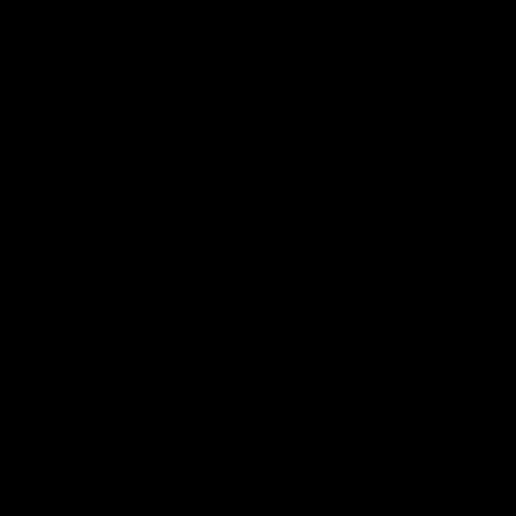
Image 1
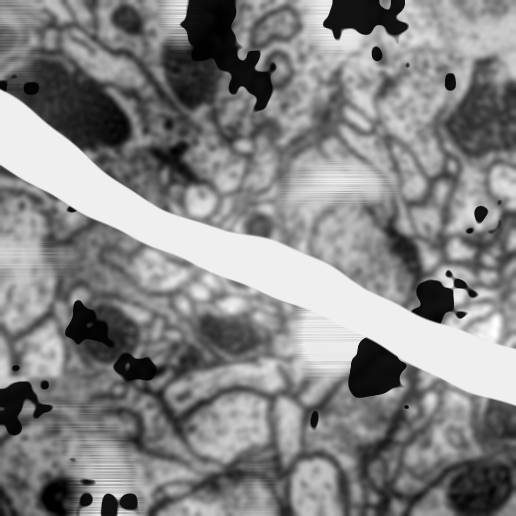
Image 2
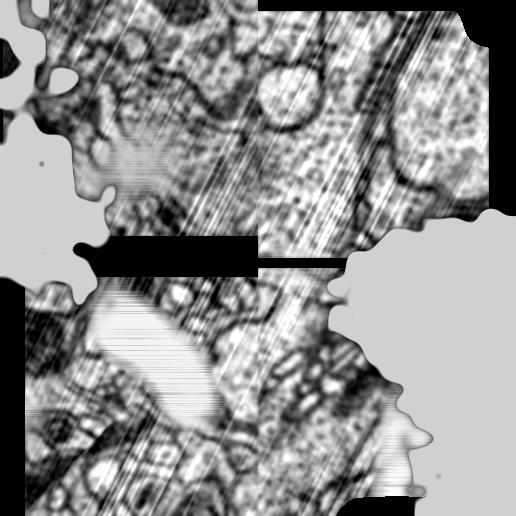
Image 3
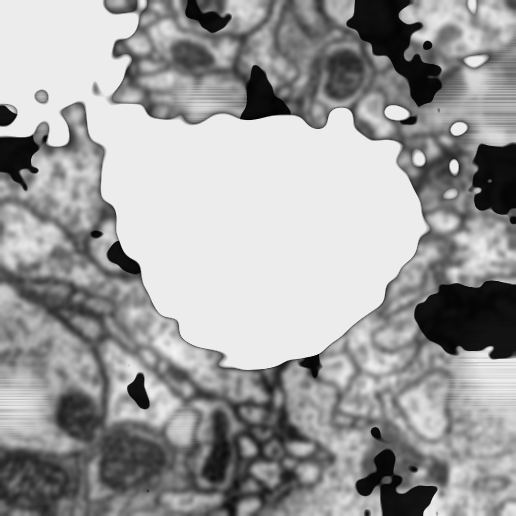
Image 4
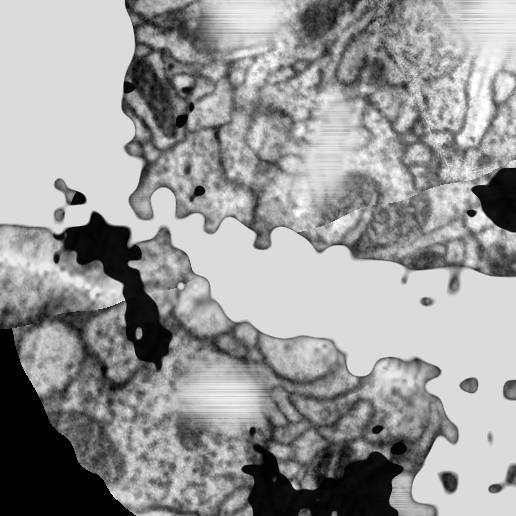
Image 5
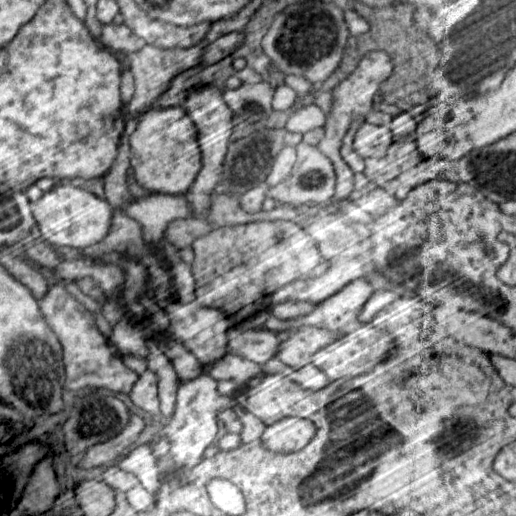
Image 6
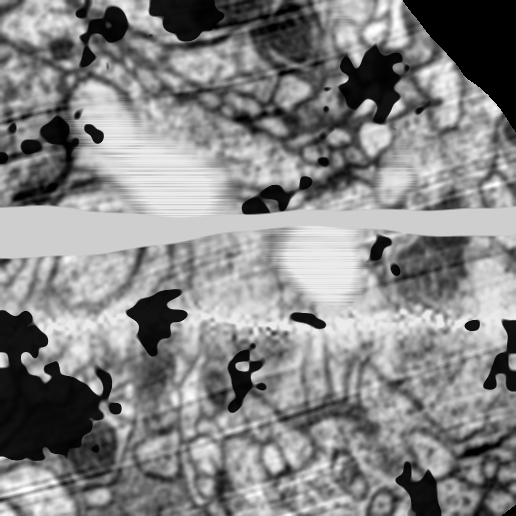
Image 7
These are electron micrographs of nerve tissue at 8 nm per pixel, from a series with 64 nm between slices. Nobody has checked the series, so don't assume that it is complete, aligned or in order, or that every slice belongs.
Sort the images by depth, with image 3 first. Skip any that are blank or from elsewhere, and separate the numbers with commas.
3, 5, 4, 7, 2, 6

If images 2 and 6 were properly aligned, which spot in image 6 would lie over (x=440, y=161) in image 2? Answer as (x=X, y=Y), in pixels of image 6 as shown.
(x=328, y=373)

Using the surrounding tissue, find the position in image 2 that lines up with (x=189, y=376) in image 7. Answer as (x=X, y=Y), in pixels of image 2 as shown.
(x=223, y=295)

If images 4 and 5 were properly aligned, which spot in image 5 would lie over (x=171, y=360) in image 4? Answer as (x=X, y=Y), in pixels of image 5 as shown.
(x=143, y=195)

